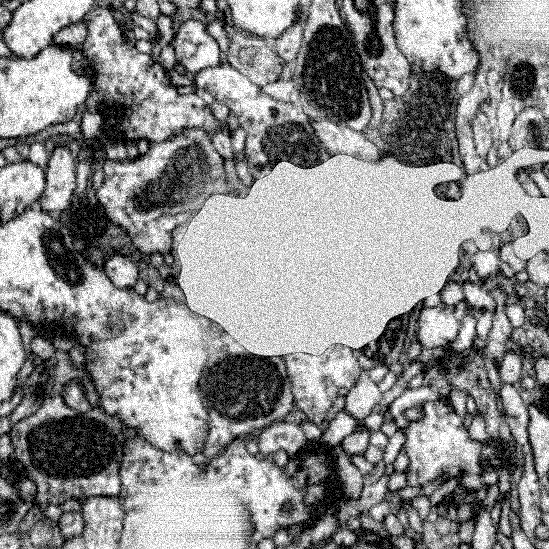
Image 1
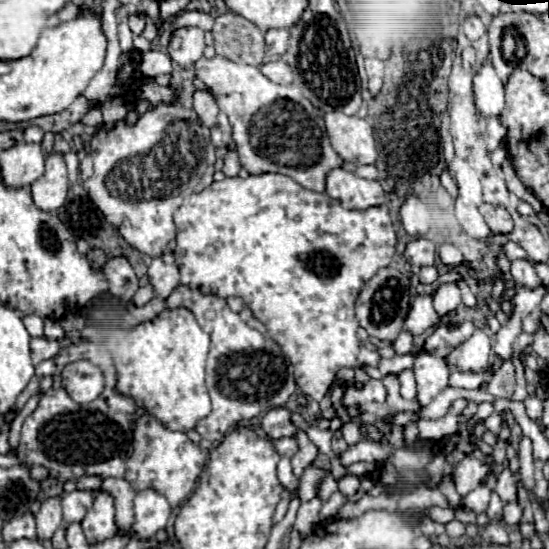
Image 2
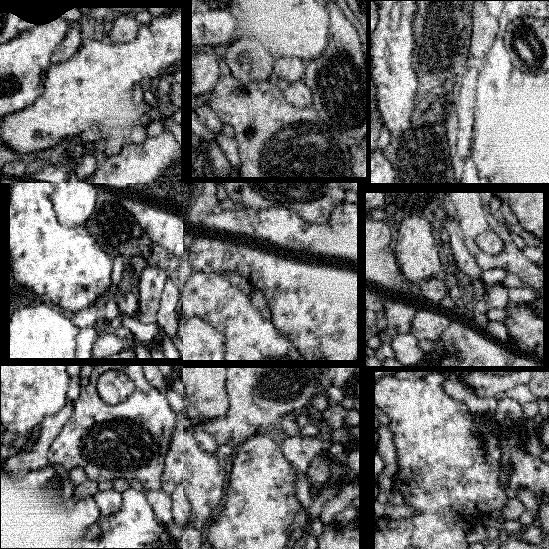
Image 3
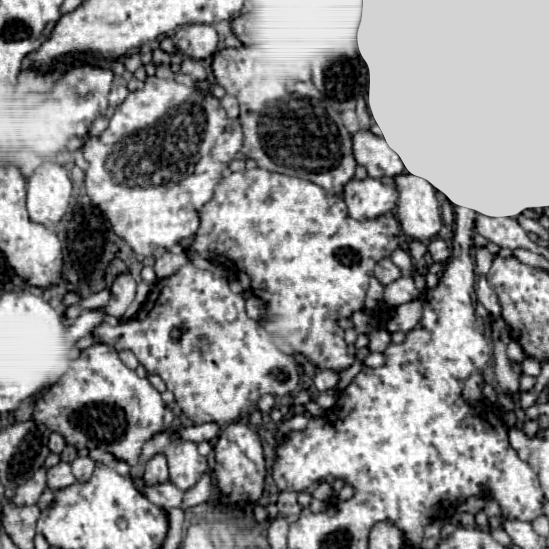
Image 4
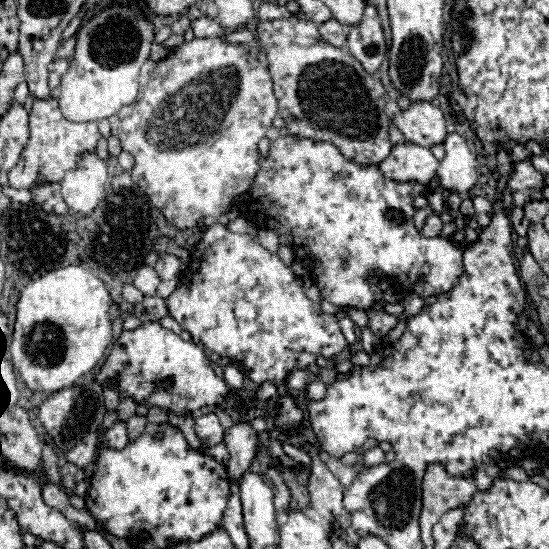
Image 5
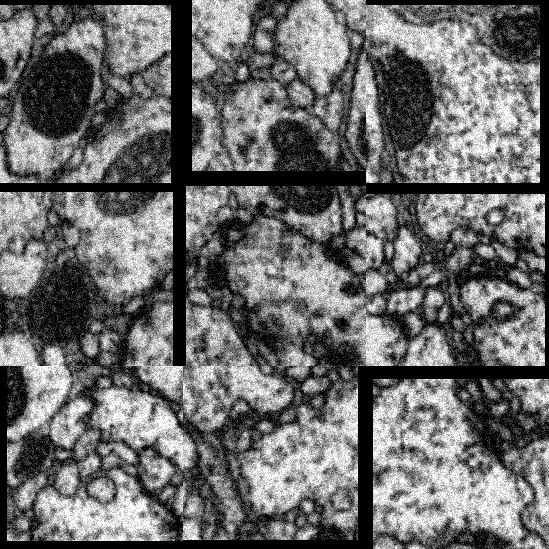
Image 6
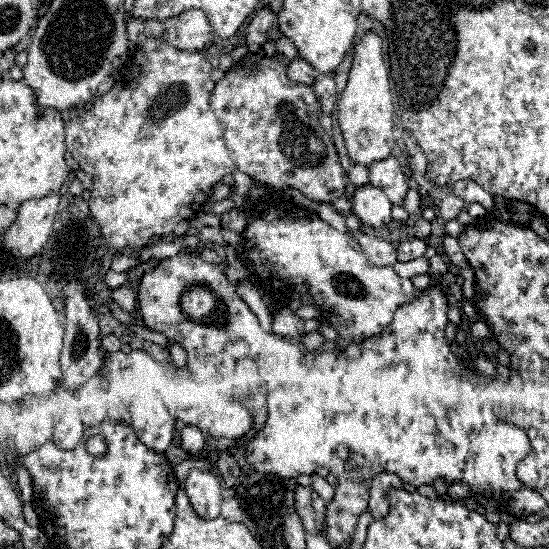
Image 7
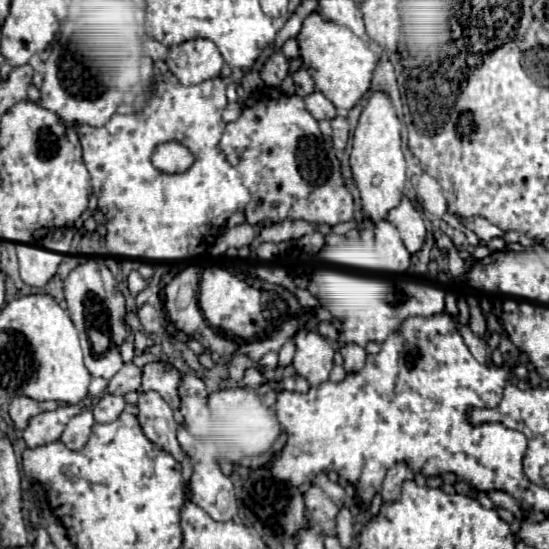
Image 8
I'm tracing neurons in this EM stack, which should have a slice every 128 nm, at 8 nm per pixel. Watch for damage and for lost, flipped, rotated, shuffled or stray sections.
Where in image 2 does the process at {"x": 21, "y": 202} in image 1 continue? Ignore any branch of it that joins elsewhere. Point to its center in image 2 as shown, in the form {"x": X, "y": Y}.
{"x": 20, "y": 165}

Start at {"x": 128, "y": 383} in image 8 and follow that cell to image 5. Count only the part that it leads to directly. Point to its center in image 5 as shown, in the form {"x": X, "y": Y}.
{"x": 127, "y": 407}

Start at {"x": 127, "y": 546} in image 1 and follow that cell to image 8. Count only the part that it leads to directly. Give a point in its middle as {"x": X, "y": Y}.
{"x": 157, "y": 419}

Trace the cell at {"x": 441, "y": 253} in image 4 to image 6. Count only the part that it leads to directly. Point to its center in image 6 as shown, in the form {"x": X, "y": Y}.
{"x": 434, "y": 299}

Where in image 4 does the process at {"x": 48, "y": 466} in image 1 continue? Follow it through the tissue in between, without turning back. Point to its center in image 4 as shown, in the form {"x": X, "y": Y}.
{"x": 99, "y": 404}

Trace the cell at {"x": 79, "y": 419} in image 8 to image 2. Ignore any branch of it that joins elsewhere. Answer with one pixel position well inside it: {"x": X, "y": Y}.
{"x": 50, "y": 518}

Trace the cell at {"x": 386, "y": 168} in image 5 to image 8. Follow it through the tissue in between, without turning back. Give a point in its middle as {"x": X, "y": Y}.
{"x": 389, "y": 252}

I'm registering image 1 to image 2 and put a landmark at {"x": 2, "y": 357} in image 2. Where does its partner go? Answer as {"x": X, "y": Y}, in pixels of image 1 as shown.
{"x": 2, "y": 365}

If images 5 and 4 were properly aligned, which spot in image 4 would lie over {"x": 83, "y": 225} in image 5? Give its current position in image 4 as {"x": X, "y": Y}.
{"x": 44, "y": 253}

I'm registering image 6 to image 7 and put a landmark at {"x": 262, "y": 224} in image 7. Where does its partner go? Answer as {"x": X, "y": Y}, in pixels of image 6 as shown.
{"x": 264, "y": 270}

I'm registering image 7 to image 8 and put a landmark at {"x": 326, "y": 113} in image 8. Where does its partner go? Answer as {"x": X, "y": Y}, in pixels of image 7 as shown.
{"x": 314, "y": 87}

